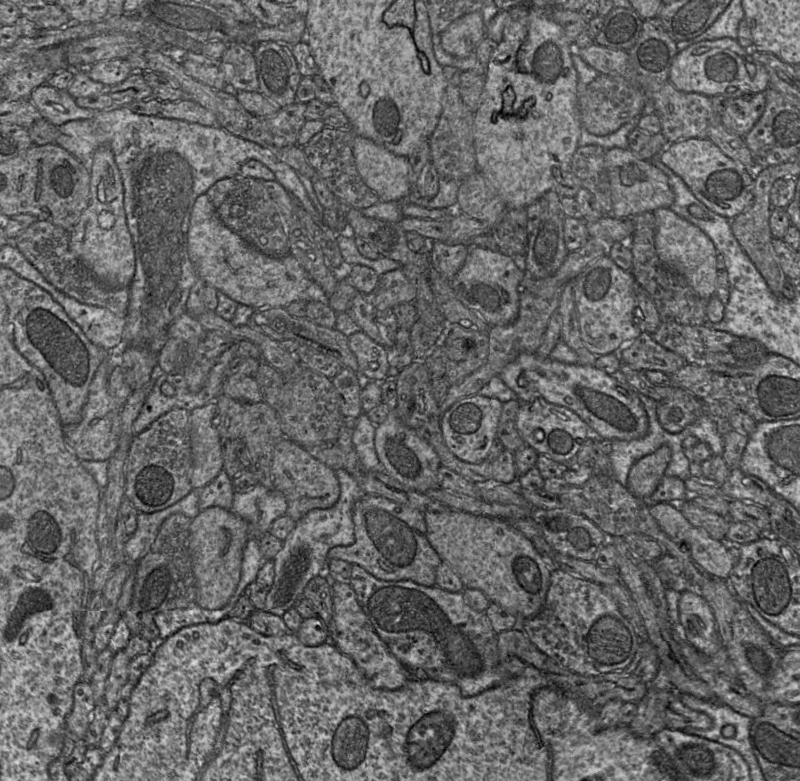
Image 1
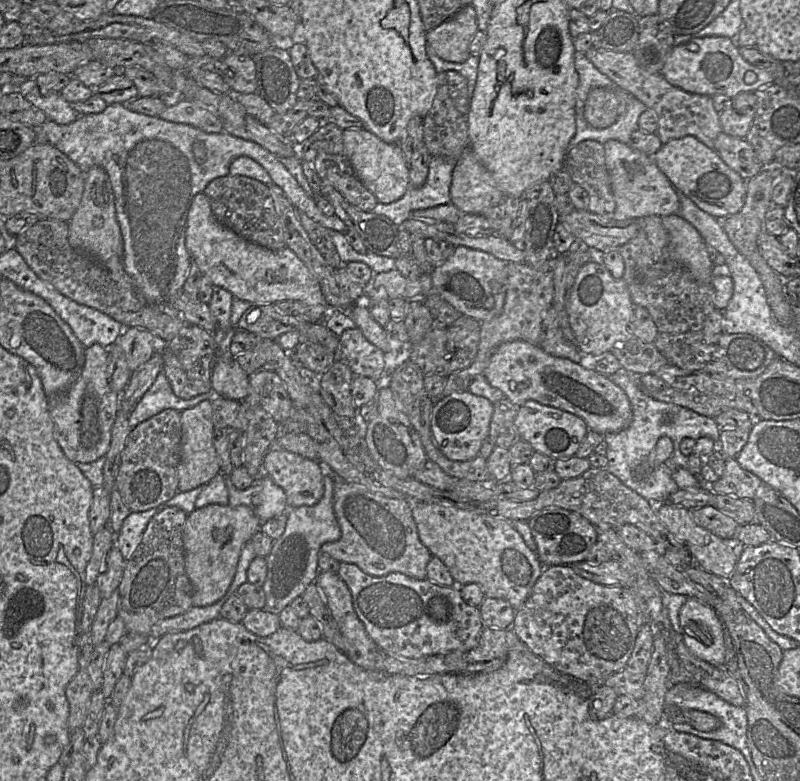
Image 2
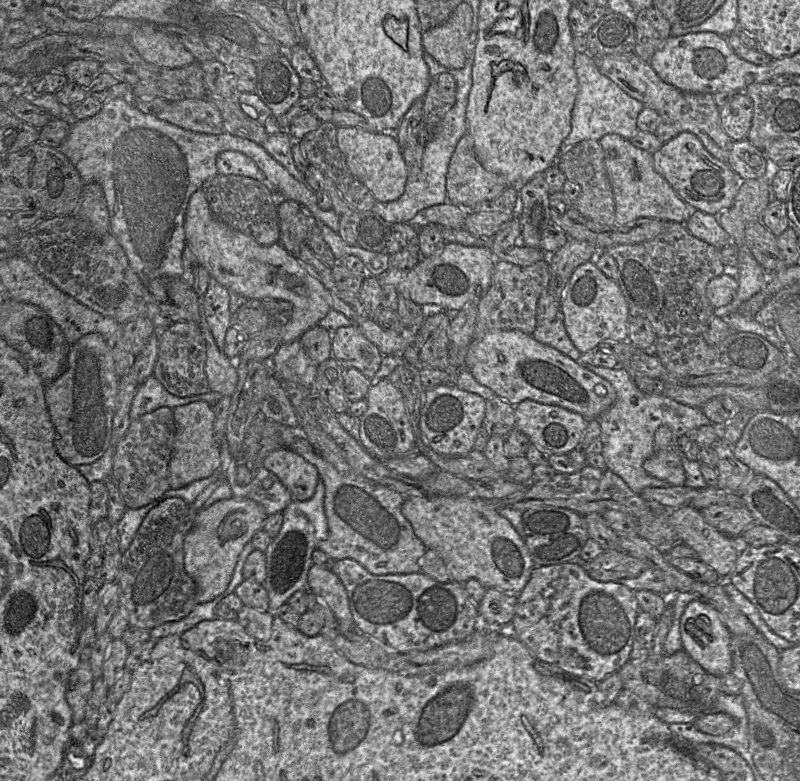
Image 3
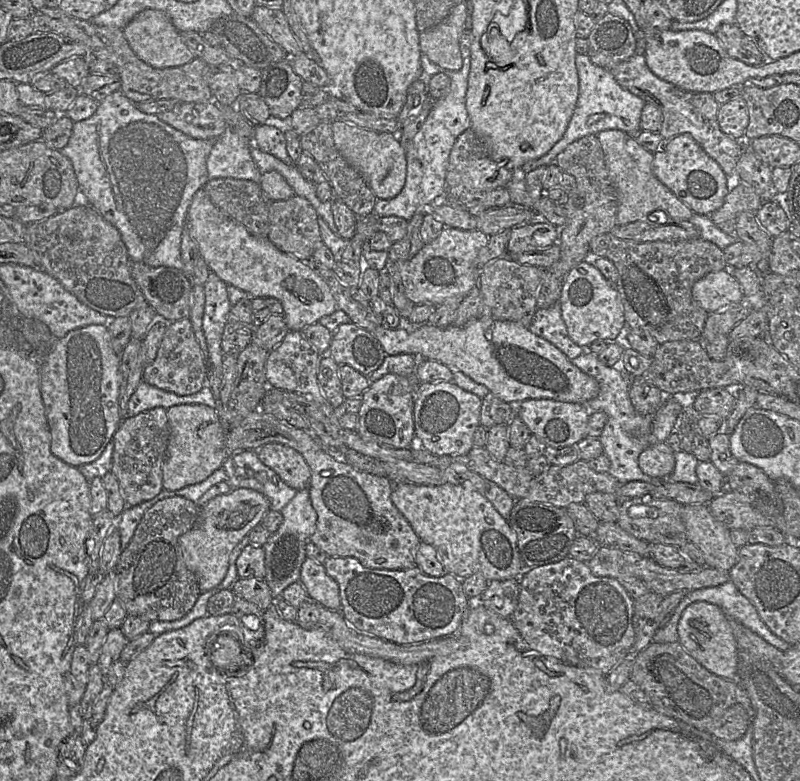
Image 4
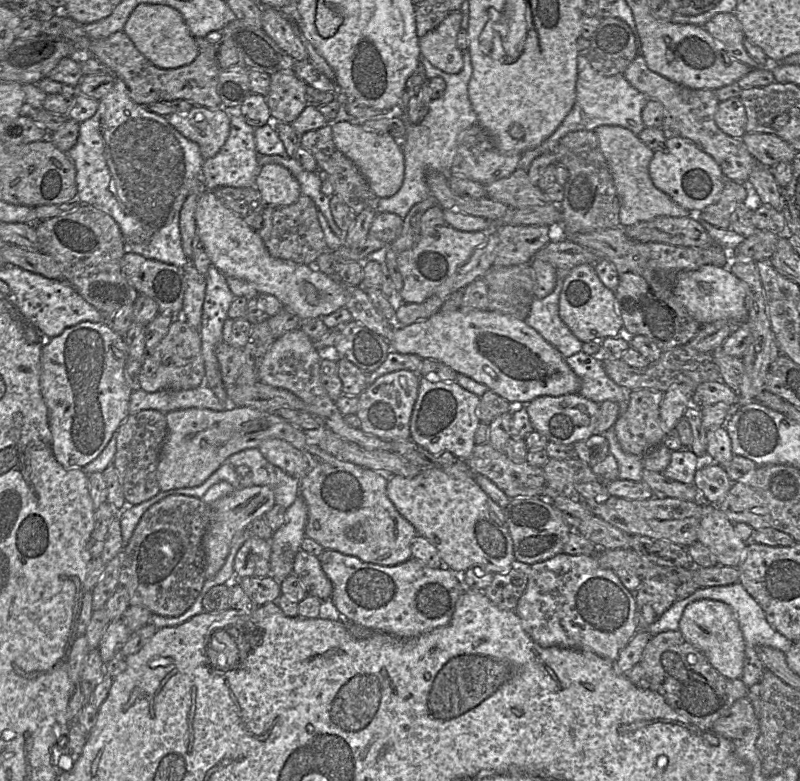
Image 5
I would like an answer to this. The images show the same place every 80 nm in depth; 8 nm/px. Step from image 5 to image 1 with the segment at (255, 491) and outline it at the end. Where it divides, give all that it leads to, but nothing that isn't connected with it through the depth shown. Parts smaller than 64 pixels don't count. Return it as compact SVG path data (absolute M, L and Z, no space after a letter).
M210 507L191 520L188 547L196 585L196 605L218 610L228 603L240 580L243 548L249 537L248 523L231 510Z

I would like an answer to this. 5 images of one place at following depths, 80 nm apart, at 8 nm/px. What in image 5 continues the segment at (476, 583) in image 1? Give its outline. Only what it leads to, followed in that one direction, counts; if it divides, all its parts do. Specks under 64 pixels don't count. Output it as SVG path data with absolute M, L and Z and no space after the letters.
M423 468L413 478L390 476L387 496L398 512L410 522L418 535L428 539L438 550L443 566L463 574L469 568L481 567L493 574L505 573L515 562L513 541L504 510L496 504L471 477L458 478L436 468Z

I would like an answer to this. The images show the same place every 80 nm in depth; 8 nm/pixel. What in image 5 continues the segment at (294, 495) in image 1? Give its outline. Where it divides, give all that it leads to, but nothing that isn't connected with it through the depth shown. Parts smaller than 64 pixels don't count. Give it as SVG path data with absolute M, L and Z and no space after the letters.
M267 439L259 450L268 462L287 474L302 479L308 472L308 462L303 453L282 439Z

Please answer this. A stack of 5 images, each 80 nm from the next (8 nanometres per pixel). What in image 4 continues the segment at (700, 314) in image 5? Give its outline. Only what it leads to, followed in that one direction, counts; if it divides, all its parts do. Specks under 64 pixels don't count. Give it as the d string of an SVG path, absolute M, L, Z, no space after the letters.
M725 270L711 272L694 283L692 296L708 313L739 303L743 291L738 280Z

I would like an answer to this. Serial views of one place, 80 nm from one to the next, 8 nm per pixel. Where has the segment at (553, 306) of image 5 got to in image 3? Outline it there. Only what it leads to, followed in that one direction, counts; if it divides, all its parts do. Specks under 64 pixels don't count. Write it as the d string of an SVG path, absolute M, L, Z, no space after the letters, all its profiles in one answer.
M560 310L553 321L537 322L537 327L531 336L538 342L569 356L575 362L582 356L582 353L573 344L566 331L563 315Z

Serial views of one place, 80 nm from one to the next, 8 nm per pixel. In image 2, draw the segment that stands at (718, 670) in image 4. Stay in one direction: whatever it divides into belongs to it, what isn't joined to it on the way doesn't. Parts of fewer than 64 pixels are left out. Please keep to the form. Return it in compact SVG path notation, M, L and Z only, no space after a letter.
M688 598L680 609L683 641L697 658L714 666L724 666L725 642L722 622L714 608Z

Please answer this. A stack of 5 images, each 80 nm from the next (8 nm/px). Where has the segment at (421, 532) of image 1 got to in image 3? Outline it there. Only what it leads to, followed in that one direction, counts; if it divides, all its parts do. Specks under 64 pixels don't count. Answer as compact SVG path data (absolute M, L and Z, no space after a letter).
M267 420L263 428L264 438L279 438L285 448L291 449L313 464L319 473L319 478L324 484L324 511L328 525L328 536L318 543L317 548L325 552L330 558L337 560L353 559L373 575L384 574L412 574L421 572L420 558L427 548L414 534L410 522L401 512L405 497L399 492L375 483L361 475L340 473L333 465L327 462L307 440L301 426L288 427L272 420Z

